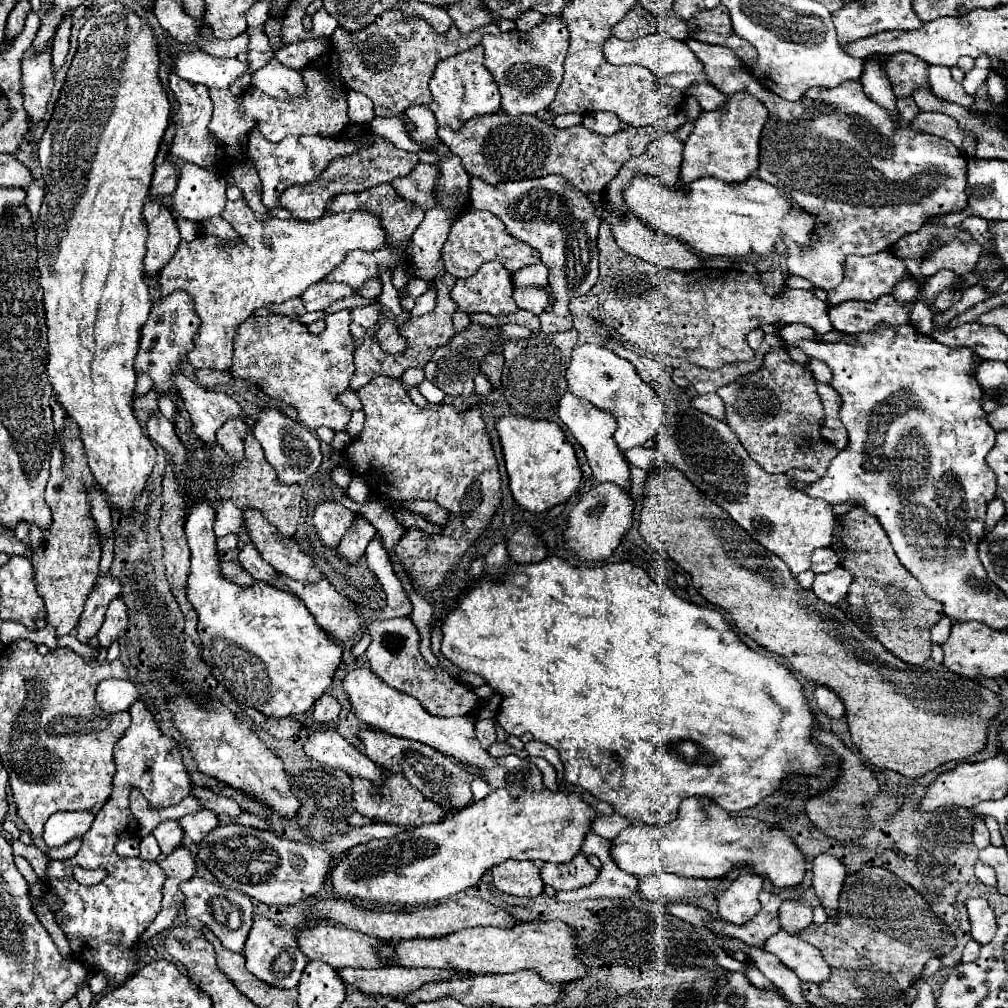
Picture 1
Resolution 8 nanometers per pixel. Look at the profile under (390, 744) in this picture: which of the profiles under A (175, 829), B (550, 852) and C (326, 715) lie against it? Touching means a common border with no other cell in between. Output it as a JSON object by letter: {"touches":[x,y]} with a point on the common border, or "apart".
{"A":"apart","B":{"touches":[460,809]},"C":"apart"}

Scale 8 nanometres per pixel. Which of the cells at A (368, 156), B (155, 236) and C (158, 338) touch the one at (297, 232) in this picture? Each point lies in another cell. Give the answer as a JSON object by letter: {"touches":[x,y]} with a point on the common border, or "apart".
{"A":{"touches":[311,220]},"B":{"touches":[170,257]},"C":{"touches":[195,311]}}

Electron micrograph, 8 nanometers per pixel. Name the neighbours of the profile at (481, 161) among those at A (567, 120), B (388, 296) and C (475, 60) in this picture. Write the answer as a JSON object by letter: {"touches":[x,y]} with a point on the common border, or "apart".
{"A":{"touches":[563,127]},"B":"apart","C":{"touches":[467,121]}}

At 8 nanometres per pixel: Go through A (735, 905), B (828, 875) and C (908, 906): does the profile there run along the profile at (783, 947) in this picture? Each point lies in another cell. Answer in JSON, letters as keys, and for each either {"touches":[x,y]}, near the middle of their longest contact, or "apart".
{"A":"apart","B":"apart","C":{"touches":[821,956]}}

